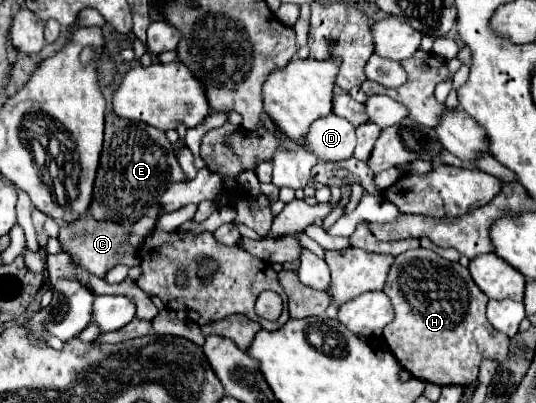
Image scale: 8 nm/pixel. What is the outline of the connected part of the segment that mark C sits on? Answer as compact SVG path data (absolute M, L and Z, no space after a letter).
M92 216L80 218L76 222L62 224L58 240L66 252L70 252L80 260L80 266L84 270L96 274L98 278L104 278L108 270L112 270L112 266L116 264L128 264L128 266L140 264L140 256L132 252L132 246L128 244L128 232L120 224L100 224L100 220L92 220Z

